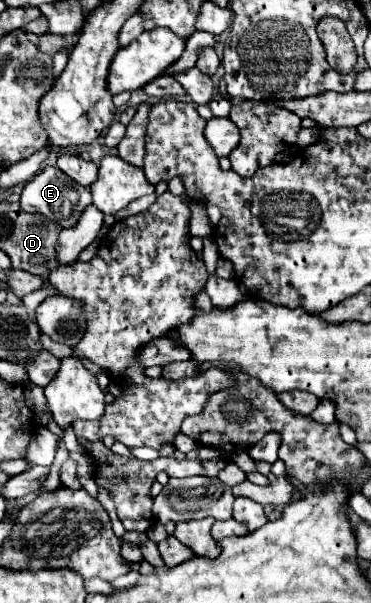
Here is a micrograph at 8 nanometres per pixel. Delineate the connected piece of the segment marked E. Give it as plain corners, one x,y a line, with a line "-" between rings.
47,166
41,172
37,172
23,188
21,192
21,210
29,212
29,214
45,214
47,218
53,218
59,226
69,228
77,222
81,210
85,210
85,206
89,206
91,202
91,192
89,188
73,182
71,178
65,178
65,174
55,168
55,166

